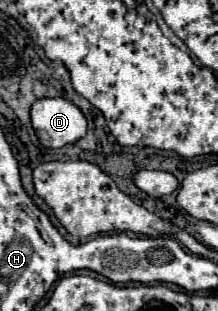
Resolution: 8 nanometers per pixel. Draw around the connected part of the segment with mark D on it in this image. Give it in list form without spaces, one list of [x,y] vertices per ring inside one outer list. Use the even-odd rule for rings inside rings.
[[[62,97],[38,99],[30,115],[32,127],[44,147],[76,143],[86,135],[86,117],[74,103]]]

